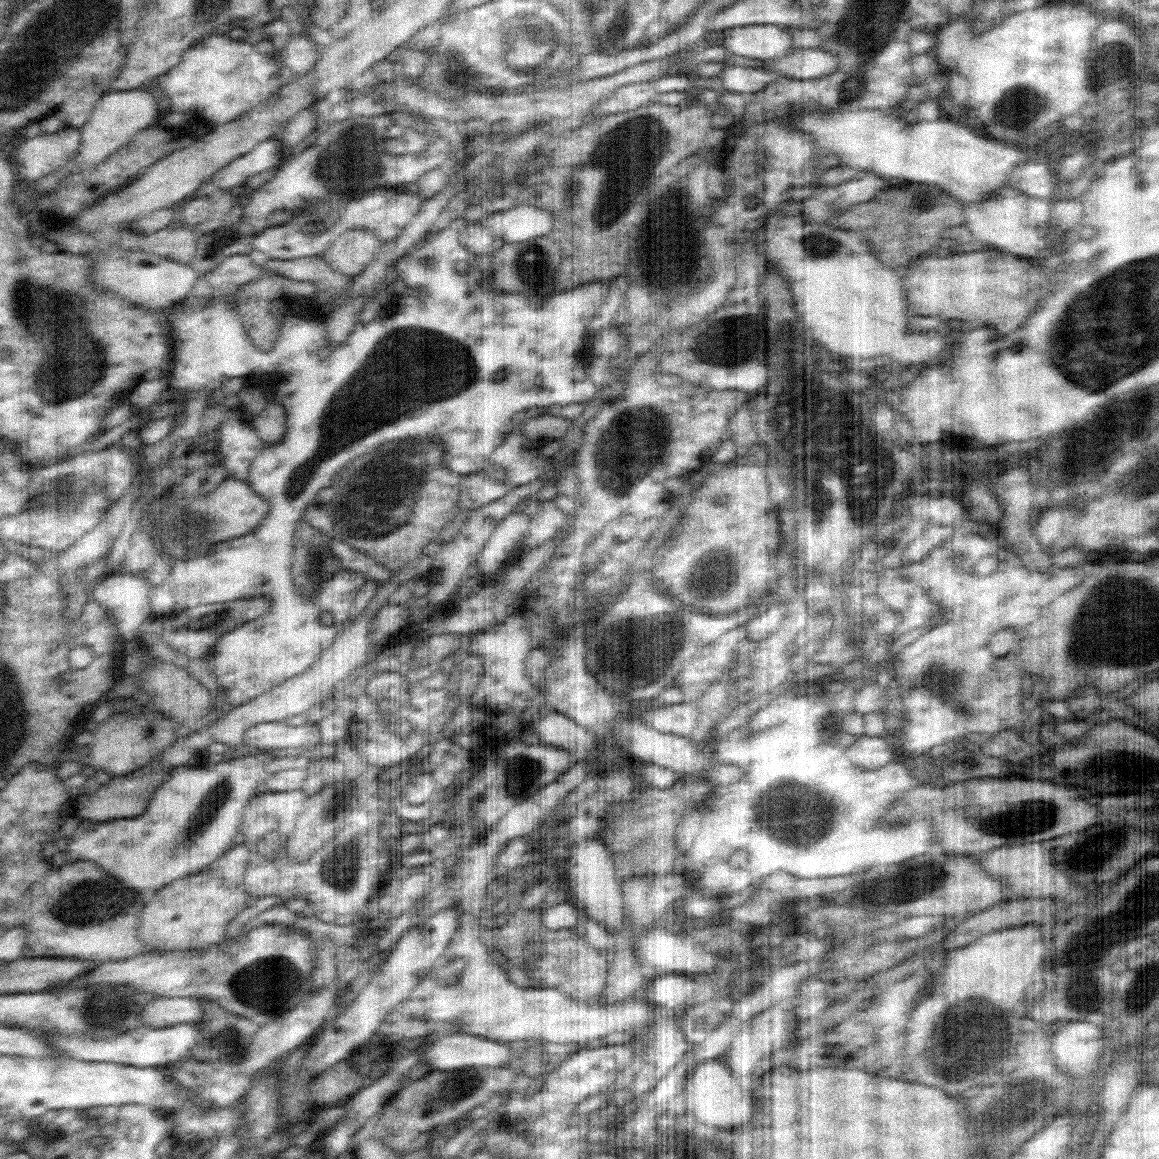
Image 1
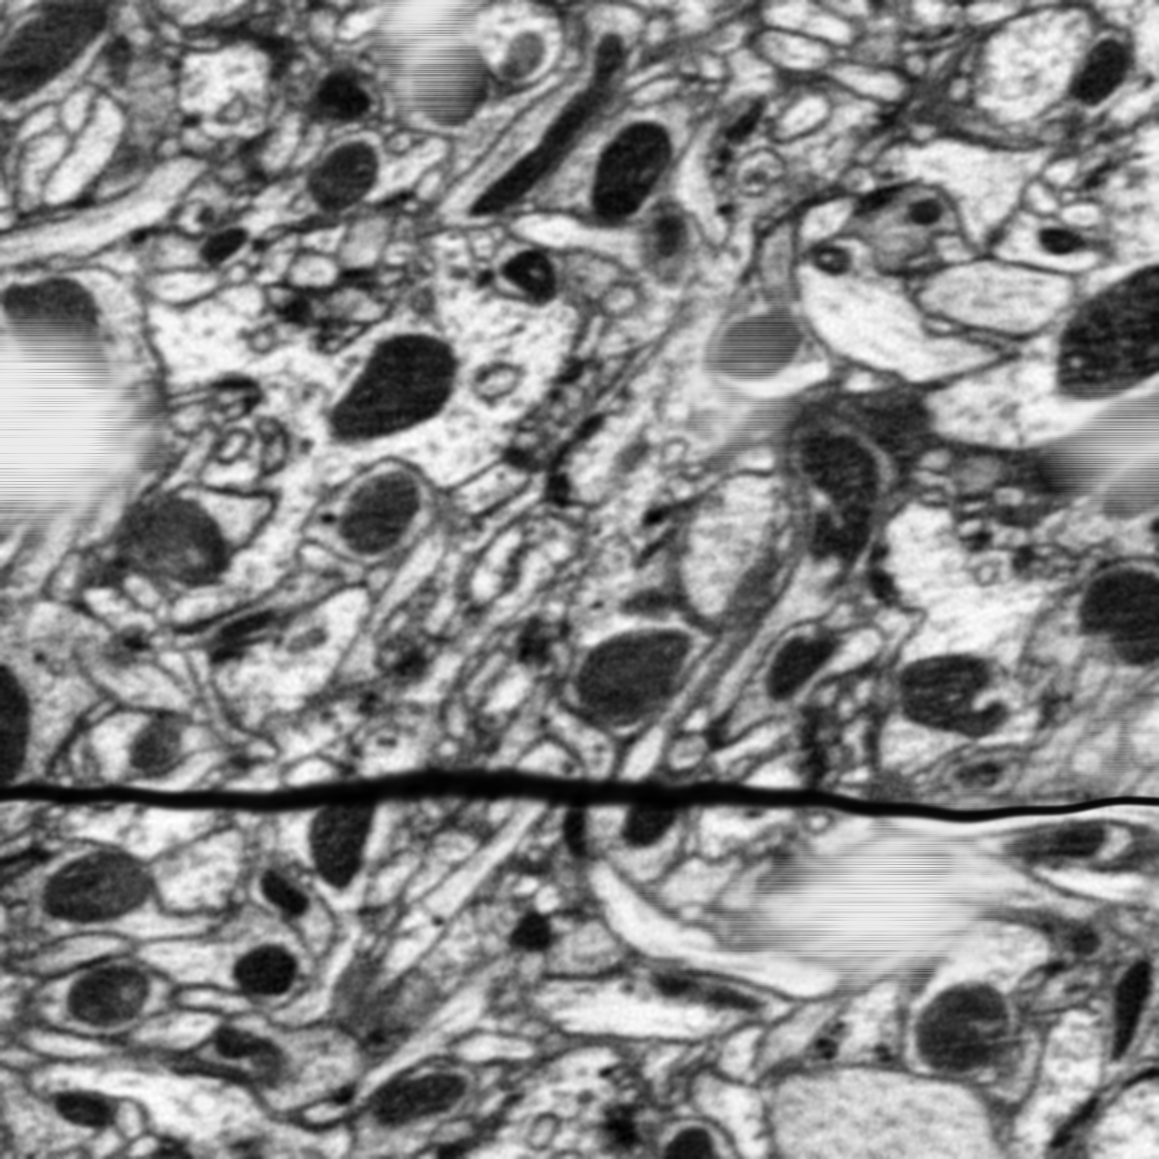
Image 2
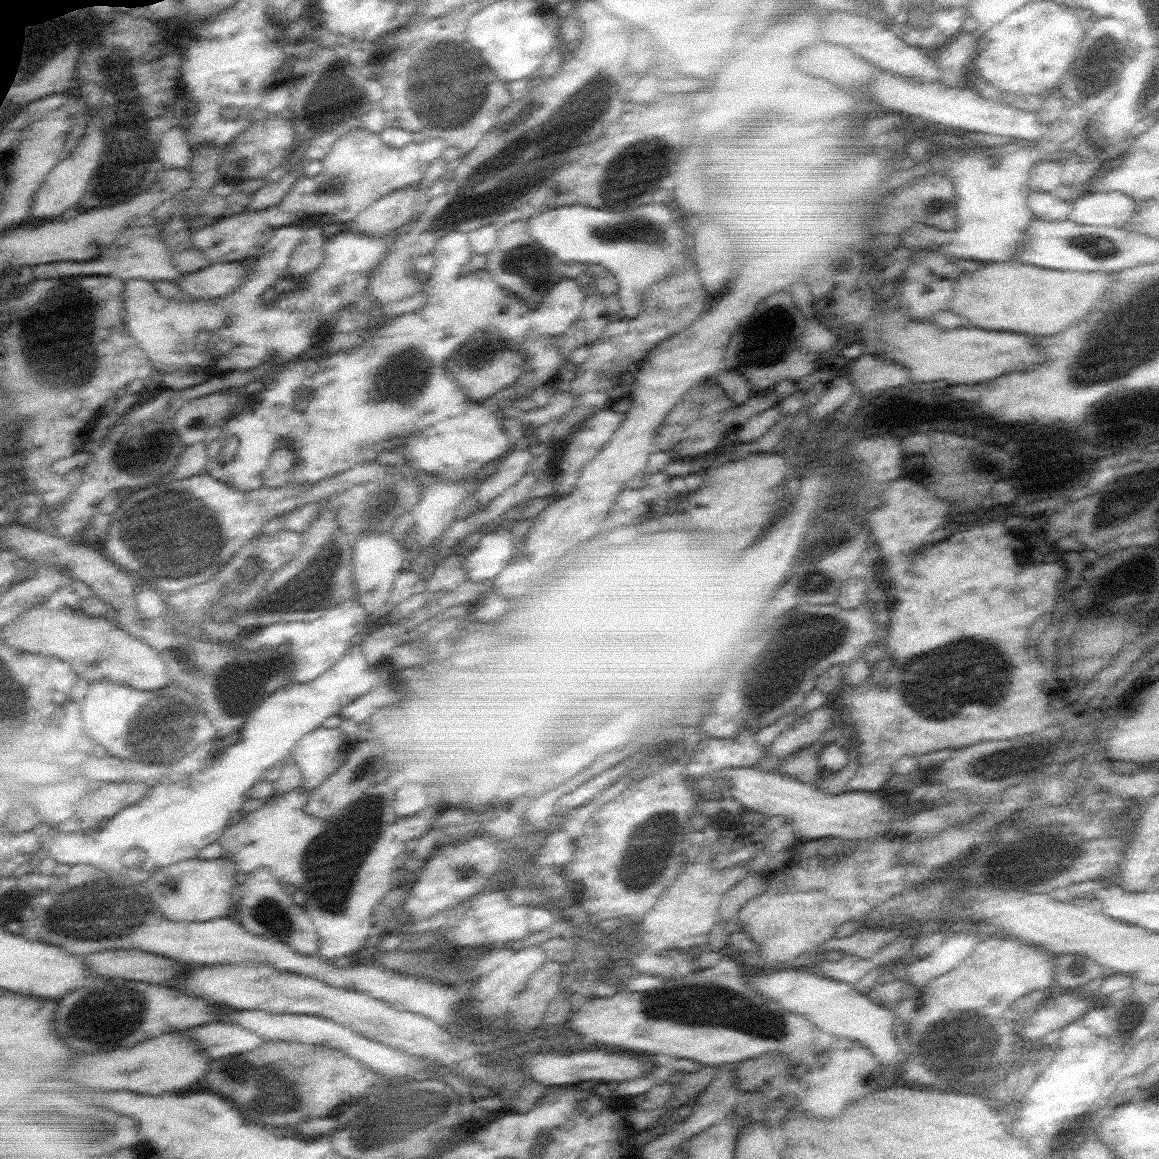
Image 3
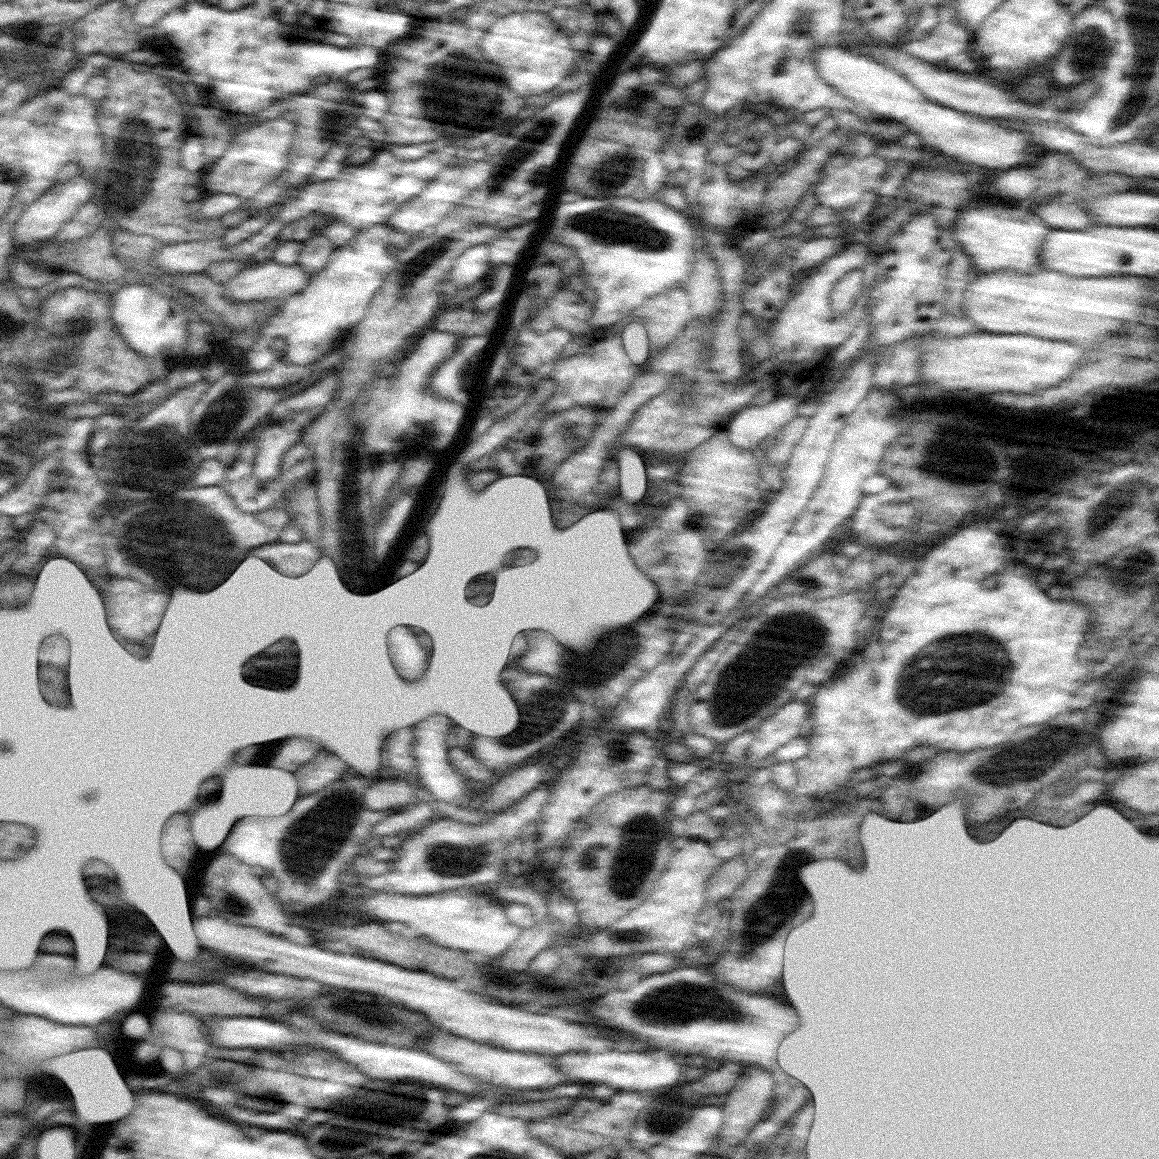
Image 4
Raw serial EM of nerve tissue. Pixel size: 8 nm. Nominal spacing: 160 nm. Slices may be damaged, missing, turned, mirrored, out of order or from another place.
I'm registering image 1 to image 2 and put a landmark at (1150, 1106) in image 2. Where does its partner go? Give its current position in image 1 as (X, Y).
(1150, 1119)

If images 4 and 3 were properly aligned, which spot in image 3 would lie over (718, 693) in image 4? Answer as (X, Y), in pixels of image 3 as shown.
(730, 699)

